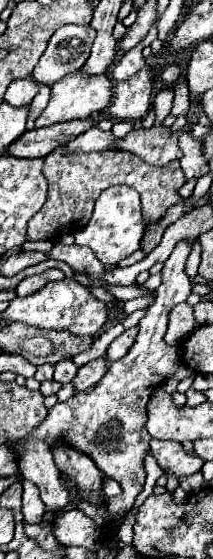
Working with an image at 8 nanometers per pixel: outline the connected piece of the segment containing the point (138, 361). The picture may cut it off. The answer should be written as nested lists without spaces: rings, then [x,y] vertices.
[[[180,241],[162,271],[162,285],[156,289],[156,301],[148,307],[146,315],[140,319],[140,333],[134,347],[126,357],[114,361],[108,373],[88,391],[78,391],[64,403],[56,403],[44,423],[30,437],[52,445],[64,439],[74,449],[86,453],[94,459],[96,467],[108,477],[116,479],[122,486],[122,495],[107,500],[107,511],[114,521],[119,521],[132,508],[138,493],[144,485],[144,455],[150,451],[150,435],[146,431],[146,403],[156,387],[160,387],[168,377],[180,367],[180,349],[170,347],[164,341],[168,327],[168,313],[174,305],[188,299],[192,293],[190,279],[184,273],[184,263],[190,255],[188,241]]]

